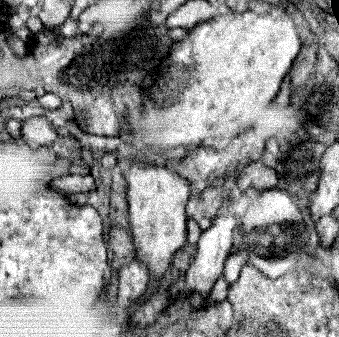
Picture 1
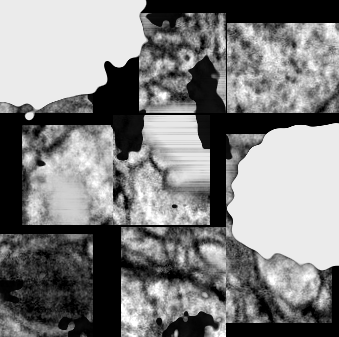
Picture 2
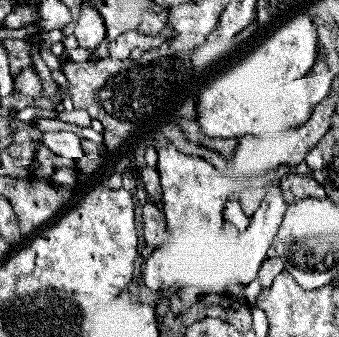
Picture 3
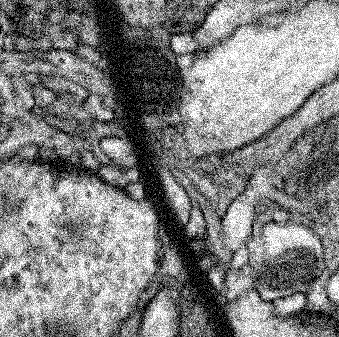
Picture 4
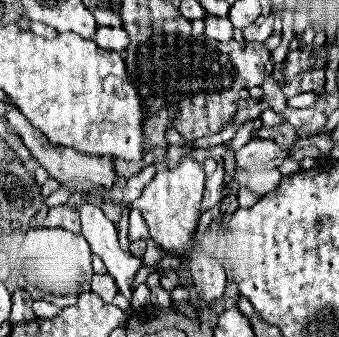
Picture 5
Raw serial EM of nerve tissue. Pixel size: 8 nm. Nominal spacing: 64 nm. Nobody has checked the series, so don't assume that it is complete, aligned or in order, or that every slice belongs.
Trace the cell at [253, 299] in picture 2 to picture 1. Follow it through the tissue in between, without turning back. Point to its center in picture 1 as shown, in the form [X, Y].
[124, 253]

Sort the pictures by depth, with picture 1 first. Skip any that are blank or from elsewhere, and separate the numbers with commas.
1, 3, 5, 4, 2

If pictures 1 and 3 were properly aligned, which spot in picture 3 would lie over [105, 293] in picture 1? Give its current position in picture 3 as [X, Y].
[132, 281]

